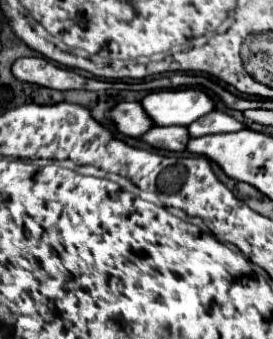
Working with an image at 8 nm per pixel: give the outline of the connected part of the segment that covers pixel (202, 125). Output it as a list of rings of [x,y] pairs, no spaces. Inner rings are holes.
[[[210,112],[210,114],[202,116],[198,122],[192,122],[188,126],[192,138],[208,136],[208,134],[220,134],[220,132],[238,132],[242,128],[246,128],[246,124],[236,120],[234,116],[230,116],[226,112]]]

